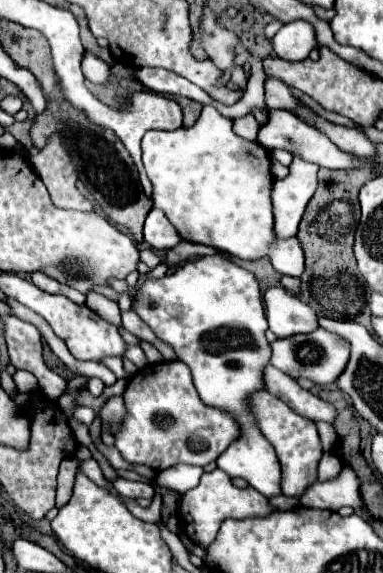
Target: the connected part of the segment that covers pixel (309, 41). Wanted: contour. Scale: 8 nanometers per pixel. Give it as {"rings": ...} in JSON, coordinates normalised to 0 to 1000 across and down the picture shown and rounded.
{"rings":[[[770,37],[739,44],[713,65],[713,89],[734,103],[786,106],[807,99],[807,89],[828,79],[822,54],[802,37]]]}

